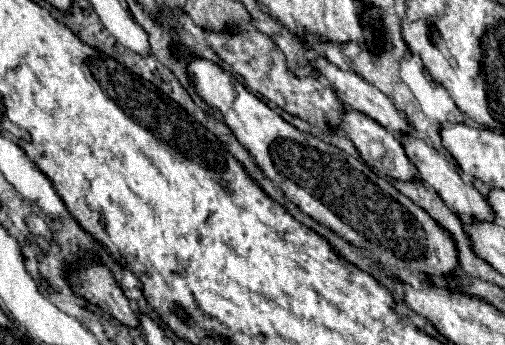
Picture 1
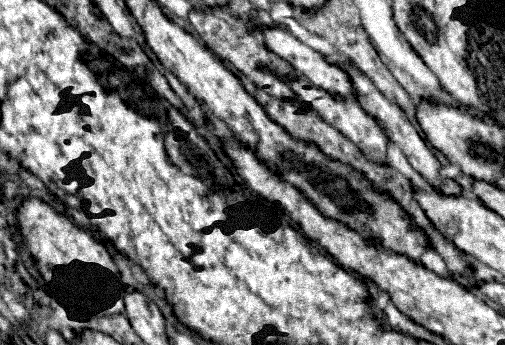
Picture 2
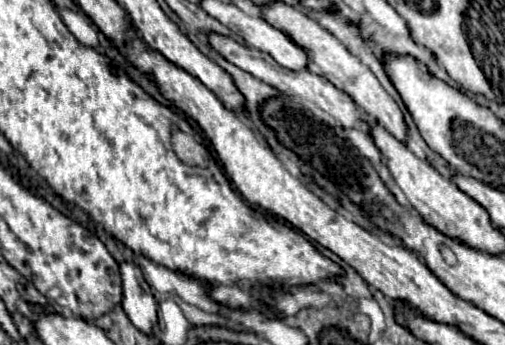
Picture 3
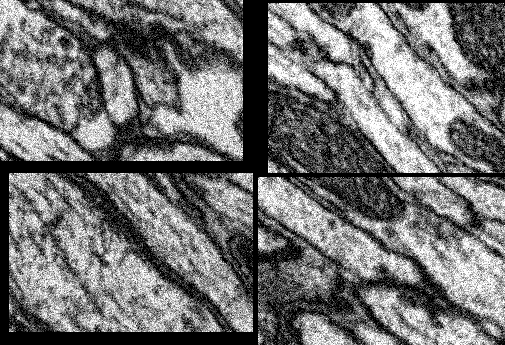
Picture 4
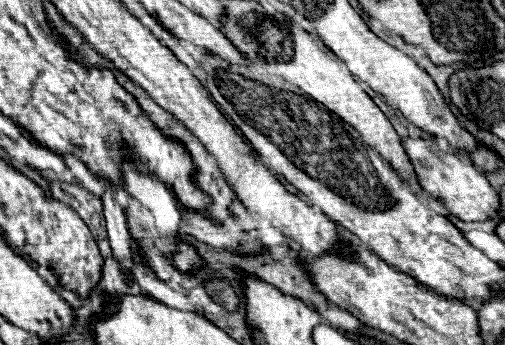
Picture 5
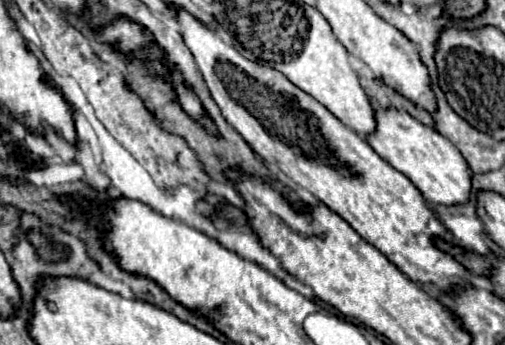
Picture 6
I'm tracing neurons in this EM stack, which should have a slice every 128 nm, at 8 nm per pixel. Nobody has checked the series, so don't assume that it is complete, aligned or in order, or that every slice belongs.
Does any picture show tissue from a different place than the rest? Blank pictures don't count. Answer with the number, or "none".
none

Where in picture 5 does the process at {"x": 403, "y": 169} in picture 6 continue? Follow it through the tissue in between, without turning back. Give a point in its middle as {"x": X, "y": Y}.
{"x": 465, "y": 194}

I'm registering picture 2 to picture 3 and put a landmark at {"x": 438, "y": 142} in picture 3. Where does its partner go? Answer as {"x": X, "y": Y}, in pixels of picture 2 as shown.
{"x": 436, "y": 139}

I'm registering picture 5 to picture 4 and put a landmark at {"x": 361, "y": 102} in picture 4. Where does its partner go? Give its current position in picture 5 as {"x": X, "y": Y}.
{"x": 349, "y": 99}

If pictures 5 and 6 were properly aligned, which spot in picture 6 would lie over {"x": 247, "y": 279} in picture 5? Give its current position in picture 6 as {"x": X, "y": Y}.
{"x": 252, "y": 280}

